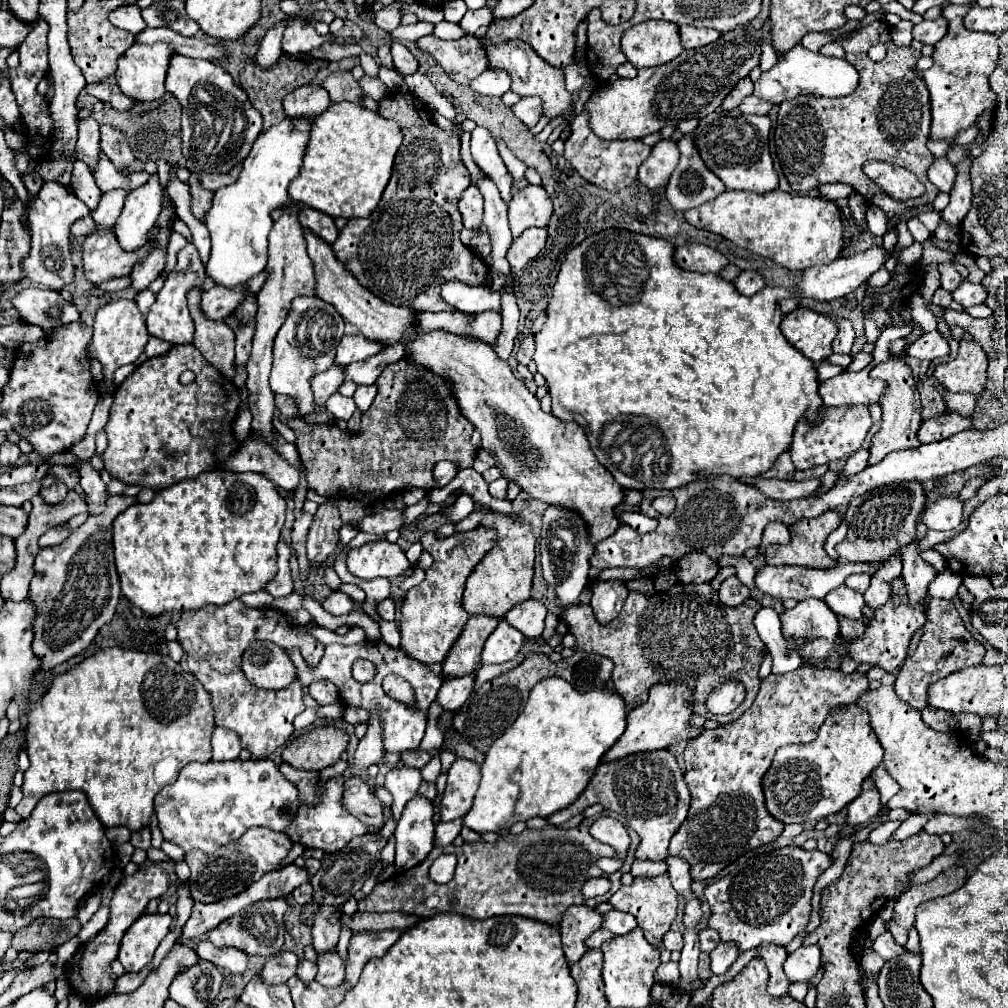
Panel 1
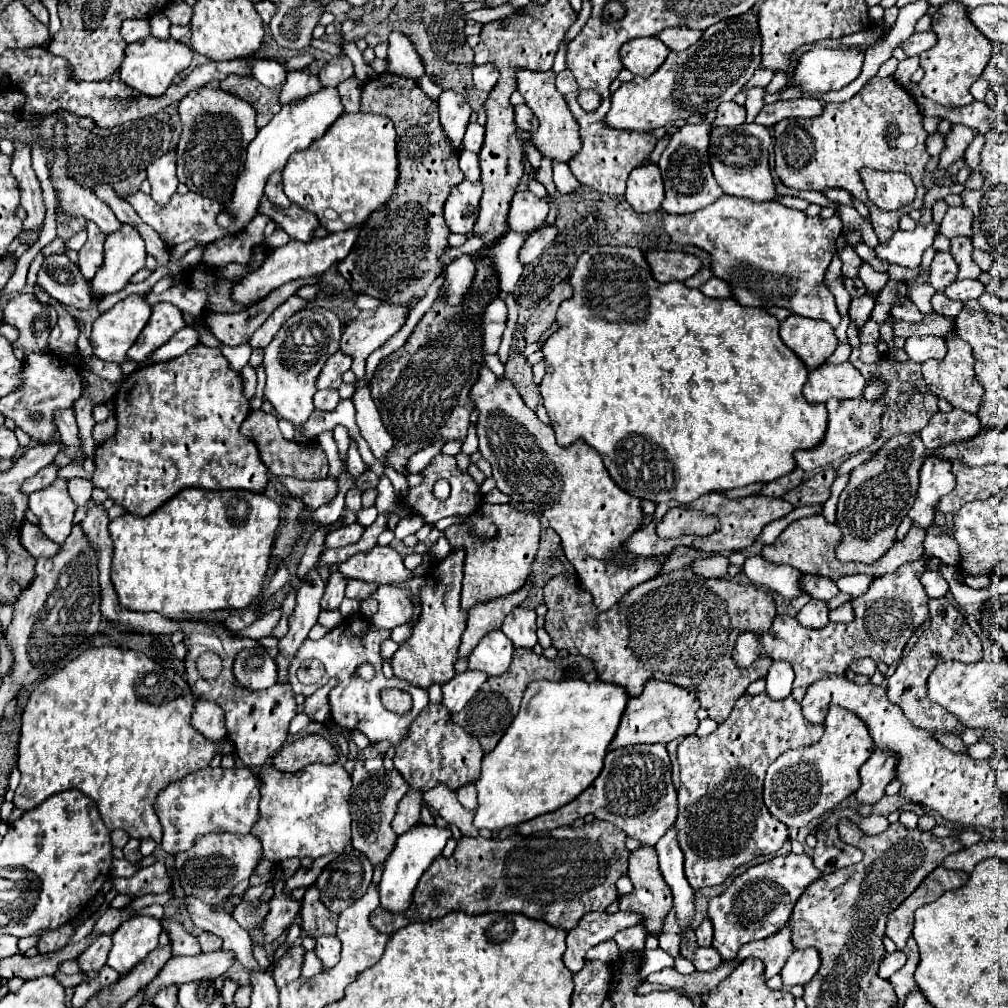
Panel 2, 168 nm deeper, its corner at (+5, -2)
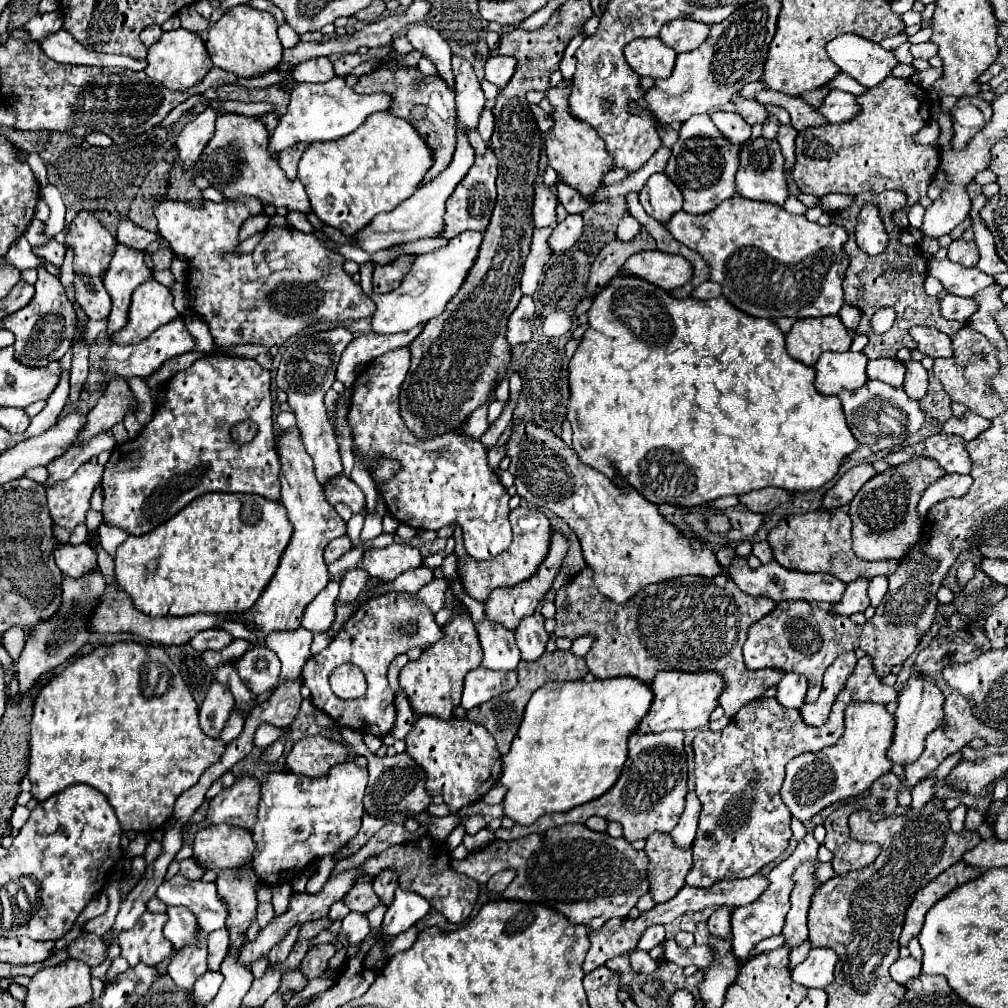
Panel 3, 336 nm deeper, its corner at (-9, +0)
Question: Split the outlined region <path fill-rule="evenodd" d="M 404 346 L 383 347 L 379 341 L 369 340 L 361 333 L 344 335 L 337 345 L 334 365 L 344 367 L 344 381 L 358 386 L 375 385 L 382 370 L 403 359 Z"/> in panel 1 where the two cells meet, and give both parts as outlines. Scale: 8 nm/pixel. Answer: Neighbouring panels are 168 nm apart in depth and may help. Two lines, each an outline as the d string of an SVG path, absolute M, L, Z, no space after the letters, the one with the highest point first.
M361 333L344 335L337 345L334 365L346 367L354 362L362 362L382 350L383 345L379 341L369 340Z
M394 344L388 348L383 347L382 352L375 356L344 367L344 381L354 382L357 387L375 385L382 370L389 364L403 359L403 355L404 346L401 344Z

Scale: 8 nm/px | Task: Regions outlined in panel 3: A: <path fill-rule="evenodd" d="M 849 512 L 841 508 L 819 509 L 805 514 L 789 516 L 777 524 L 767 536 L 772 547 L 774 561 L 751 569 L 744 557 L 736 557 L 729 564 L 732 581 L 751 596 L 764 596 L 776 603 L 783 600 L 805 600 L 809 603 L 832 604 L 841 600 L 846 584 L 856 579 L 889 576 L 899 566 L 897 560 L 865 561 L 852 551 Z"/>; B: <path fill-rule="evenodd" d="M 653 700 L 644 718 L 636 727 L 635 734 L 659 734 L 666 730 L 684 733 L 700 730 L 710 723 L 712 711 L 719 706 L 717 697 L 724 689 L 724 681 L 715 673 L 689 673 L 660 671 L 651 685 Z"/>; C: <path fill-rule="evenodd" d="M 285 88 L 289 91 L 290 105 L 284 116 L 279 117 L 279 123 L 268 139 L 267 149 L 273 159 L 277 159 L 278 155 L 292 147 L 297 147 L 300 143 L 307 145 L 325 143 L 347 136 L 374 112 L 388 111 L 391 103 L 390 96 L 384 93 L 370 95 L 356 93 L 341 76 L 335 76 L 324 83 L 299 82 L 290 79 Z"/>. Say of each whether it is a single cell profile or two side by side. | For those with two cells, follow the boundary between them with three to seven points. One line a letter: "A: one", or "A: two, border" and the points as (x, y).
A: two, border (774, 561), (797, 571), (826, 571), (835, 575), (845, 584)
B: one
C: one

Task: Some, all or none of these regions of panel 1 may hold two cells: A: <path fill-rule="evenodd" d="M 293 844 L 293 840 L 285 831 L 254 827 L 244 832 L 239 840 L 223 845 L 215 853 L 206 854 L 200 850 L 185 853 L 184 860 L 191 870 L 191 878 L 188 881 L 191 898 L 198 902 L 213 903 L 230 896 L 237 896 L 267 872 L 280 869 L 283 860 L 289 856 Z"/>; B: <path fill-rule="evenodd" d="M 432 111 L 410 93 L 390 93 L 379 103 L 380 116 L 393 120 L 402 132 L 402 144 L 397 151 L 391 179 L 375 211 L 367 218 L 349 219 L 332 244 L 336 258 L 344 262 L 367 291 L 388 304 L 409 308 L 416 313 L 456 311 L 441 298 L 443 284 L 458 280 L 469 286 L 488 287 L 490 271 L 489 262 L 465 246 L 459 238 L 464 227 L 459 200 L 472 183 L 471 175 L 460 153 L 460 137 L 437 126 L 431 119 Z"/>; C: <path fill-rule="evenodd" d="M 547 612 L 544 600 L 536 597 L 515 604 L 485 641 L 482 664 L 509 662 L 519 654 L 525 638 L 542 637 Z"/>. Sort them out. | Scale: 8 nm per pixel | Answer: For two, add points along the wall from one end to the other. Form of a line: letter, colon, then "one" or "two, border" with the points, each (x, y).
A: one
B: one
C: two, border (506, 618), (512, 626), (516, 627), (526, 637)

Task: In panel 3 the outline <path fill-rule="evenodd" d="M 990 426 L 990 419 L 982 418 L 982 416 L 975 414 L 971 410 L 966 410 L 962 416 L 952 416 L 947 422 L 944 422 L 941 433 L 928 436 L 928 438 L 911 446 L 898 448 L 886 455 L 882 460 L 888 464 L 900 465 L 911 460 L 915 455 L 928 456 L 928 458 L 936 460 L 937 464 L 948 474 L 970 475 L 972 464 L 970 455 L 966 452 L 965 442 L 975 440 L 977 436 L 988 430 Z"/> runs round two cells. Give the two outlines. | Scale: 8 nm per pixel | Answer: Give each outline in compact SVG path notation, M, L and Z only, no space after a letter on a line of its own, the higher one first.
M966 410L962 416L952 416L947 422L944 422L941 433L961 436L961 439L964 439L965 442L971 442L982 432L988 430L990 426L990 419L982 418L971 410Z
M933 434L911 446L901 447L882 458L888 464L900 465L915 455L928 456L937 461L948 474L970 475L971 460L961 436Z

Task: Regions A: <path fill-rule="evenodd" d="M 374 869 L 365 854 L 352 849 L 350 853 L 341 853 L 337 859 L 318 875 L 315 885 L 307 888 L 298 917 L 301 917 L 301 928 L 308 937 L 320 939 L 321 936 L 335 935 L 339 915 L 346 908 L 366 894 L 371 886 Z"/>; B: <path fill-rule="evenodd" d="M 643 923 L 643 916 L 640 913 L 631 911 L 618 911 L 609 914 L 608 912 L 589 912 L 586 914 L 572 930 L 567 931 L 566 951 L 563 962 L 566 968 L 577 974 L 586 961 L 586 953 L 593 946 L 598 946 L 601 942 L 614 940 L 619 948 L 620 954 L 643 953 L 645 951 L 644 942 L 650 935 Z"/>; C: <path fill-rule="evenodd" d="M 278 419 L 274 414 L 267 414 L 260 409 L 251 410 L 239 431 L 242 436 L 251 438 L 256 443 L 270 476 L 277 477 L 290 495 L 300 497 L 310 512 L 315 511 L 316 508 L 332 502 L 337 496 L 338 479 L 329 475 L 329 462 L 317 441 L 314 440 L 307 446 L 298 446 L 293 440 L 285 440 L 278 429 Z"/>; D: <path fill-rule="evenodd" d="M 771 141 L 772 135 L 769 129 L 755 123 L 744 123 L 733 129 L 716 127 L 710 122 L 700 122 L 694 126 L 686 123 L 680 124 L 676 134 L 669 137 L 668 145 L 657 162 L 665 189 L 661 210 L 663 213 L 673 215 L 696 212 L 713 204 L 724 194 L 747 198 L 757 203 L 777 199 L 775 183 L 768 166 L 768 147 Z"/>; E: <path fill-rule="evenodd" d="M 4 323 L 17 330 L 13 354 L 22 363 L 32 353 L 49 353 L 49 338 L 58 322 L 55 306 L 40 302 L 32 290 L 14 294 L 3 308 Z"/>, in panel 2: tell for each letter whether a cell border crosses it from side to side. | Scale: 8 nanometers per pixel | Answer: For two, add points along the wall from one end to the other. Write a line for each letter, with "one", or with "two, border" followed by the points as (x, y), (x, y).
A: two, border (316, 885), (320, 901), (328, 909), (339, 914)
B: two, border (641, 924), (637, 923), (621, 929), (613, 939)
C: two, border (329, 475), (320, 479), (300, 479), (288, 476), (280, 476), (278, 478)
D: two, border (713, 126), (710, 129), (708, 146), (709, 163), (716, 182), (724, 193)
E: one

